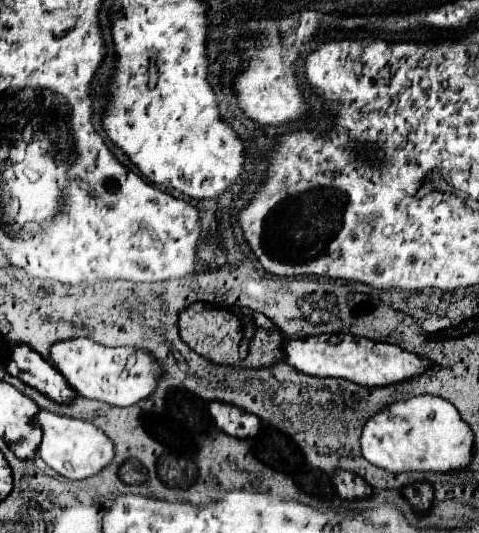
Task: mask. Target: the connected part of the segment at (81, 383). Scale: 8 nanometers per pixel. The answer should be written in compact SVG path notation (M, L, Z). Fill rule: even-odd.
M86 337L54 343L50 361L66 377L72 389L78 391L78 395L118 407L130 407L152 397L158 379L164 375L162 365L144 349L104 347Z

